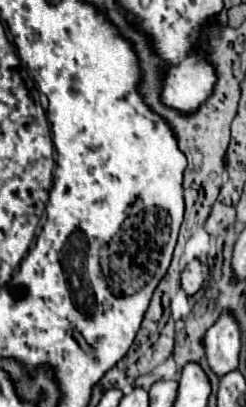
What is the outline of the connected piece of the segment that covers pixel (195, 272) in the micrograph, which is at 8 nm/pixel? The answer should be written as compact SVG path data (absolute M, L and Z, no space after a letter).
M190 261L180 275L180 287L188 297L192 297L200 289L200 285L202 285L202 265L198 261Z

